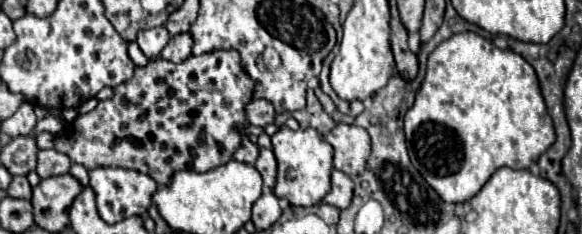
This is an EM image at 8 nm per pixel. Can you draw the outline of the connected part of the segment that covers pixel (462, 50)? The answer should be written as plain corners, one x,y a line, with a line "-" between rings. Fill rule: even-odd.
471,31
445,39
429,55
425,81
413,107
405,115
405,135
413,167
445,203
469,201
499,167
529,169
529,165
555,143
555,129
547,115
533,67
511,49
501,51

